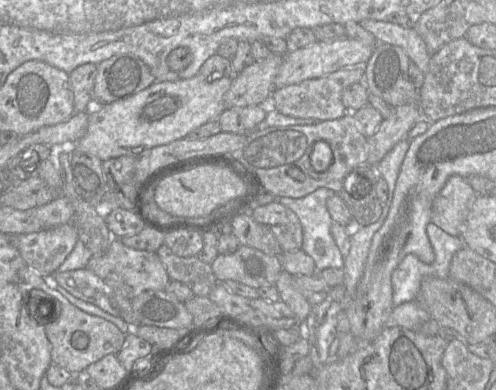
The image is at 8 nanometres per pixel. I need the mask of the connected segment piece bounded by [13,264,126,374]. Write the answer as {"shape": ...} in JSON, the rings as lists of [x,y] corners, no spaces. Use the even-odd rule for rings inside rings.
{"shape":[[[24,265],[16,274],[13,282],[25,295],[32,289],[40,289],[56,298],[61,304],[57,319],[45,326],[46,336],[51,346],[52,363],[72,374],[79,374],[108,354],[117,354],[125,341],[126,335],[112,322],[91,315],[73,305],[59,291],[52,288],[52,277],[43,277],[28,265]]]}

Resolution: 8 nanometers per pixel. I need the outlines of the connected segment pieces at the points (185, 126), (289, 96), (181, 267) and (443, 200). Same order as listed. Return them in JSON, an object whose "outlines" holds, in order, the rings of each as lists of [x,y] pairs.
{"outlines":[[[[197,74],[188,79],[155,82],[133,96],[103,106],[92,106],[88,112],[86,134],[73,146],[80,152],[92,154],[101,161],[105,161],[119,156],[139,157],[148,149],[185,138],[201,125],[211,120],[218,120],[220,114],[225,110],[224,95],[229,90],[232,80],[233,76],[224,76],[217,80],[208,81],[205,77]]],[[[365,65],[346,67],[323,77],[307,79],[297,84],[274,89],[270,96],[270,107],[278,112],[296,118],[333,120],[347,113],[341,95],[345,87],[364,81]]],[[[164,243],[156,253],[170,280],[186,284],[194,295],[208,297],[211,290],[217,285],[218,280],[211,265],[201,261],[197,256],[177,256]]],[[[449,177],[432,202],[431,222],[450,235],[461,237],[477,196],[466,178]]]]}

